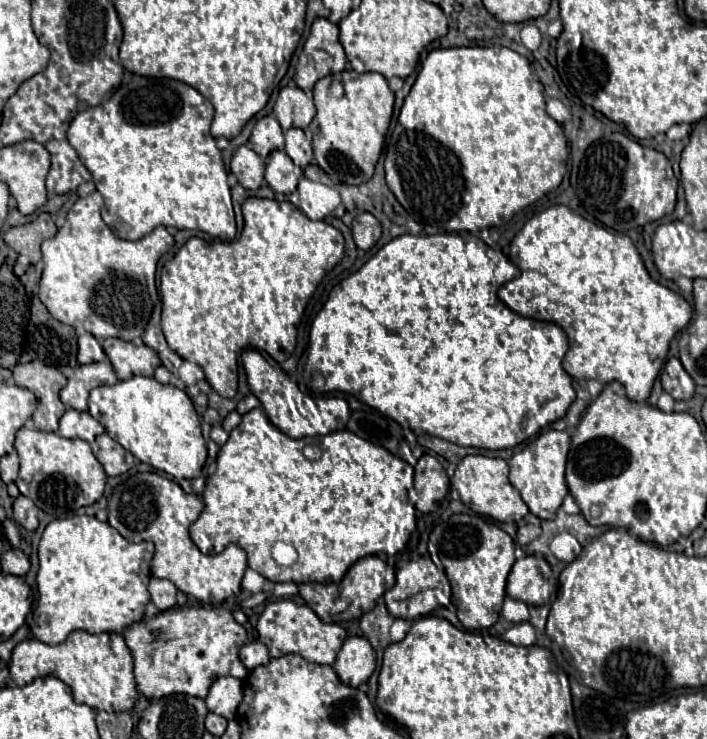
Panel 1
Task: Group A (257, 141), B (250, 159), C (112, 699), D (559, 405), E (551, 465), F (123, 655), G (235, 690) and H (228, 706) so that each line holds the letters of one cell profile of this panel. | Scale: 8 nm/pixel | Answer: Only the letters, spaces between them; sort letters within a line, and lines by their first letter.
A
B
C F
D
E
G H

